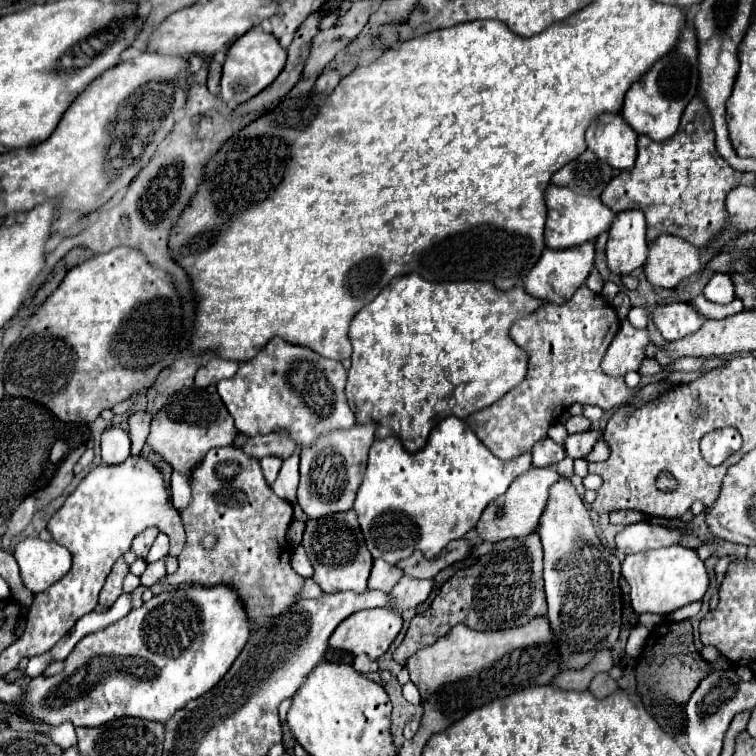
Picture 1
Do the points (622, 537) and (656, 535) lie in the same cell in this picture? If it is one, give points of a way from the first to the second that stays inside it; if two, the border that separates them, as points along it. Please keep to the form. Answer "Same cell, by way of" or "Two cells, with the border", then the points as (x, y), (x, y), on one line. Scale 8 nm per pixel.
Same cell, by way of (639, 537)

